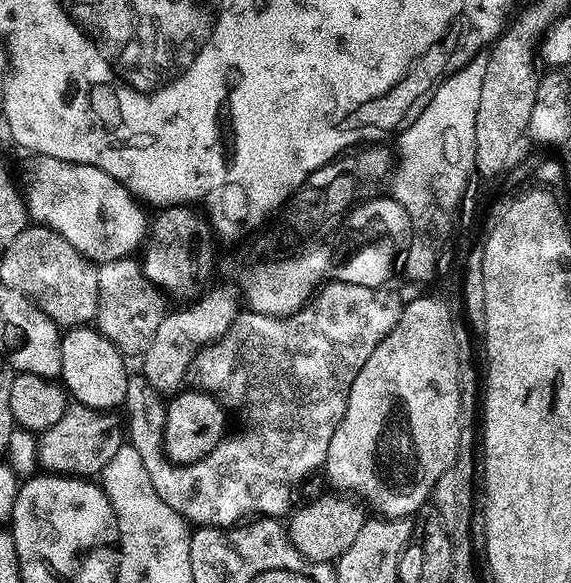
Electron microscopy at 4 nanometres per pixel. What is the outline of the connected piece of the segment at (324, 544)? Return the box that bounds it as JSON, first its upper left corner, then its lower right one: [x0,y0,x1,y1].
[287,493,366,564]

